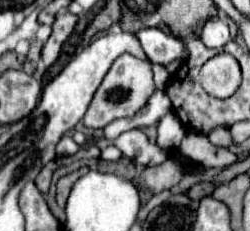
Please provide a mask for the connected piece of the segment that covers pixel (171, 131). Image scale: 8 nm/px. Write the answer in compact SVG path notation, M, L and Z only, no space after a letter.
M169 112L157 124L157 146L161 150L173 150L173 148L177 148L181 144L185 134L187 134L187 130L181 124L181 120L173 112Z

